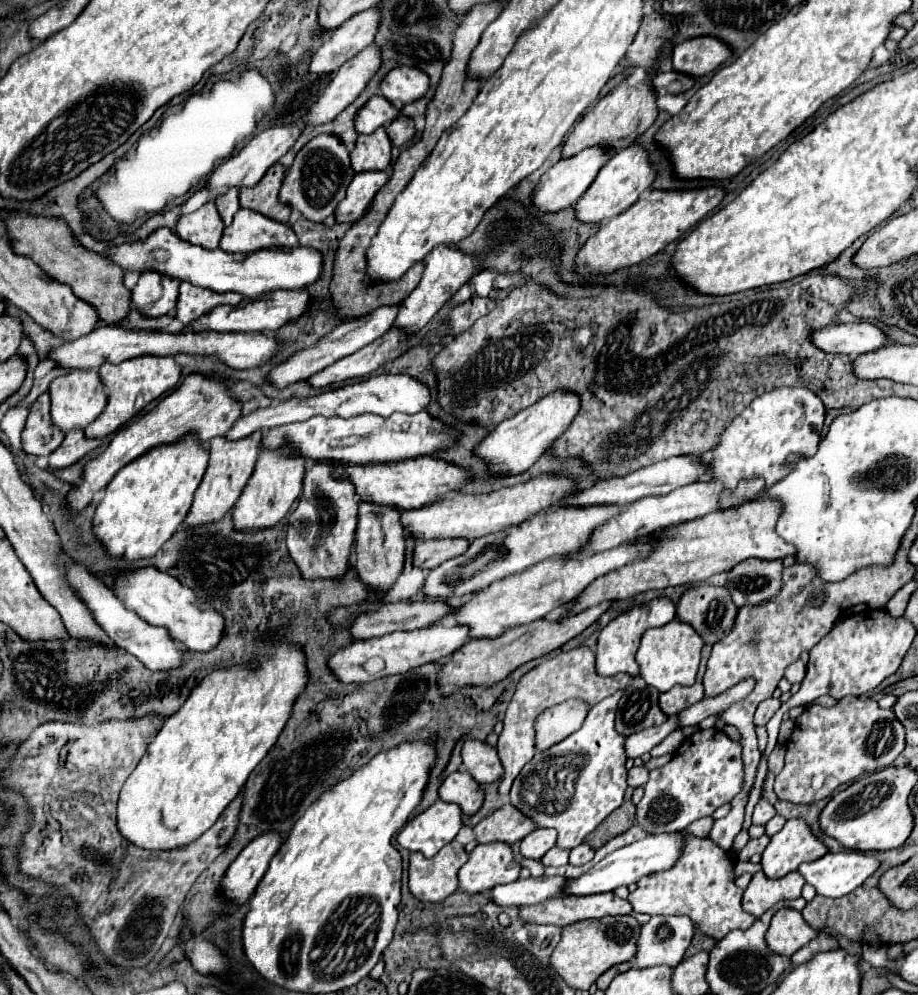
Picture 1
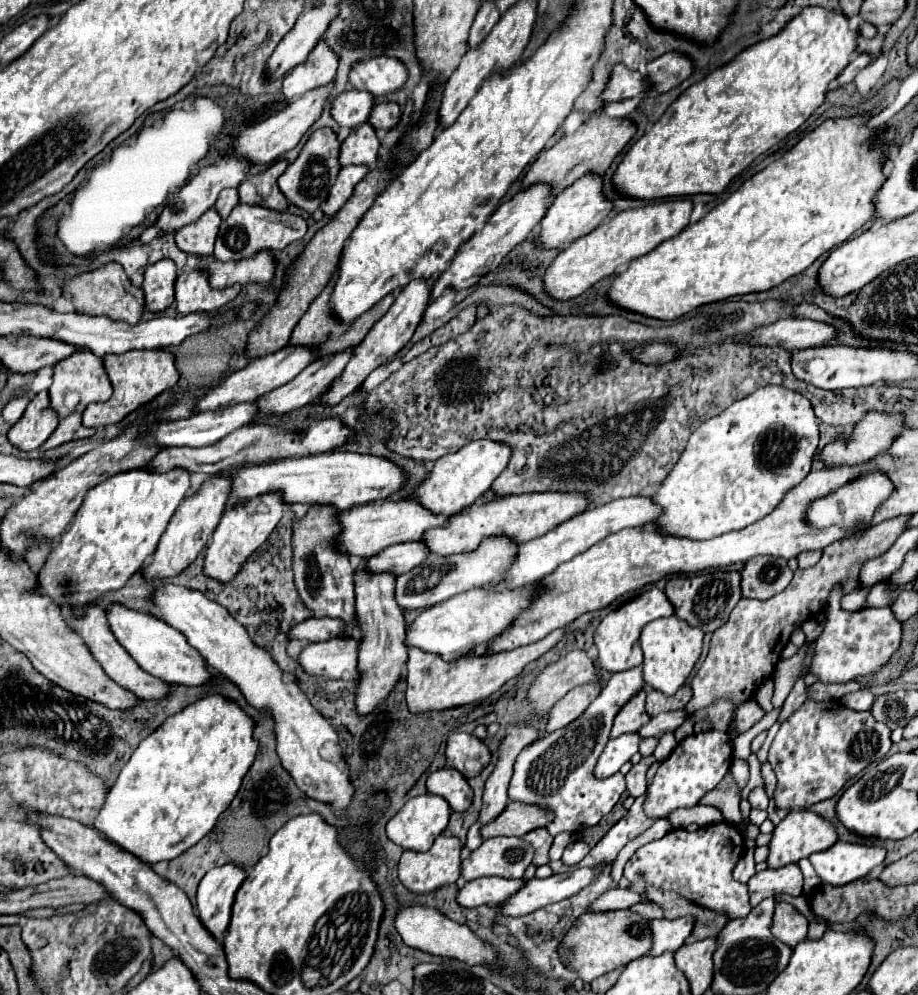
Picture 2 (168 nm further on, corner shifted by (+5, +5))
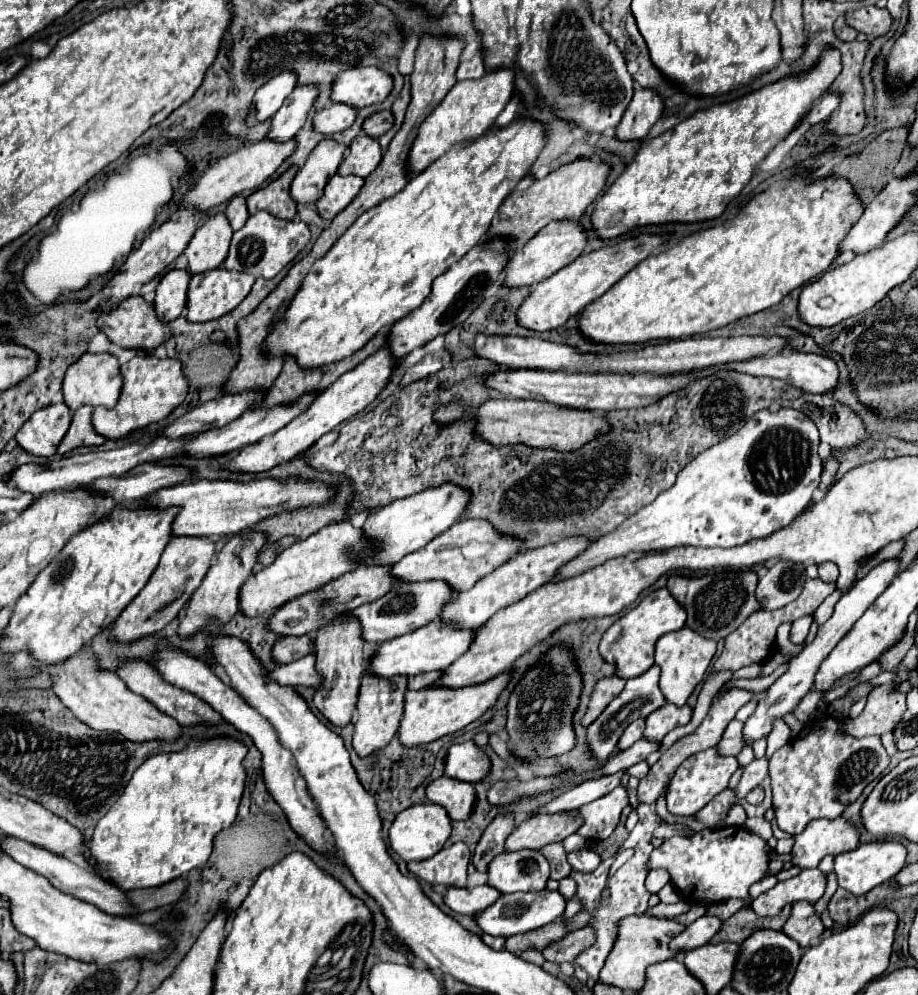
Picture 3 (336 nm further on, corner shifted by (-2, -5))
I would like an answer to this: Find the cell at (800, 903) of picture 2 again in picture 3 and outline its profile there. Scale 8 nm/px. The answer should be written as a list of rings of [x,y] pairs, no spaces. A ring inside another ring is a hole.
[[[785,906],[781,910],[781,914],[777,914],[773,918],[759,918],[751,908],[741,908],[729,920],[723,922],[721,930],[717,932],[717,936],[711,938],[709,944],[721,944],[721,942],[741,944],[753,930],[759,930],[759,928],[781,930],[785,920],[789,918],[789,912],[791,912],[791,906]]]

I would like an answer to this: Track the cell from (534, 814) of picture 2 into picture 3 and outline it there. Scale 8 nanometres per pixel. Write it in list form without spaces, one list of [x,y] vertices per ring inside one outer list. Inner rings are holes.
[[[537,812],[515,826],[515,830],[505,840],[505,850],[539,850],[551,842],[561,842],[563,838],[573,834],[577,826],[581,826],[581,818],[577,818],[577,812]]]

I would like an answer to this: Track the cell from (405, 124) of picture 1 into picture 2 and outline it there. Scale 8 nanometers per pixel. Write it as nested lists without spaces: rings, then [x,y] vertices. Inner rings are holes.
[[[378,102],[370,112],[370,124],[374,128],[390,130],[400,120],[400,106],[396,102]]]

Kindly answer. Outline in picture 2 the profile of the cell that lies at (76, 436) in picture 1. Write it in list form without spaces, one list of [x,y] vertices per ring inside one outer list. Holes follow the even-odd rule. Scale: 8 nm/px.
[[[70,414],[66,418],[60,420],[58,428],[52,432],[50,440],[46,440],[42,446],[40,446],[40,452],[48,452],[60,444],[66,444],[70,440],[80,440],[80,438],[90,438],[94,436],[94,428],[86,428],[82,426],[82,416],[80,414]]]

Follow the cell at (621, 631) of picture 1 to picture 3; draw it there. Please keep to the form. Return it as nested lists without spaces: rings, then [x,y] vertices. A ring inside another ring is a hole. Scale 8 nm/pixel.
[[[659,588],[659,590],[651,592],[649,596],[645,596],[633,610],[629,610],[613,626],[609,626],[609,630],[601,638],[599,654],[603,656],[603,660],[607,660],[615,666],[615,676],[625,678],[625,680],[635,678],[653,666],[655,642],[663,634],[681,630],[683,626],[685,626],[683,606],[679,606],[679,602],[669,594],[667,588]]]

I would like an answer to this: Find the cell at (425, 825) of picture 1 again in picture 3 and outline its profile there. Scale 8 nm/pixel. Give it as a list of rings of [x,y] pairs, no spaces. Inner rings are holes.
[[[427,802],[427,804],[415,804],[415,806],[403,810],[395,818],[393,826],[389,828],[389,844],[391,844],[393,852],[397,852],[405,862],[427,860],[445,846],[449,834],[451,834],[451,818],[447,816],[445,808]]]

